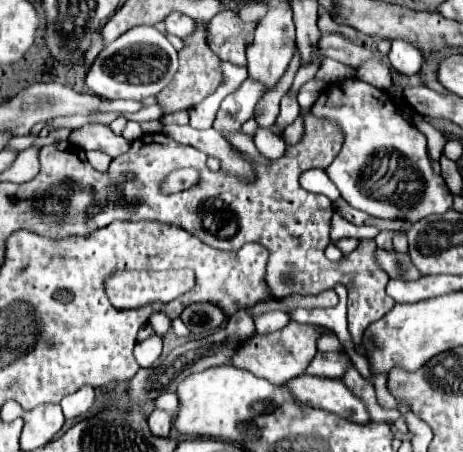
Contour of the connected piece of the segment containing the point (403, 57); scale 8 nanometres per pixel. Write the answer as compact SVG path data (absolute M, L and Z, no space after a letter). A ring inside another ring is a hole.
M394 40L394 42L392 42L388 60L390 60L390 66L392 66L398 74L404 74L404 76L414 76L414 74L418 74L420 68L422 68L422 62L424 62L420 50L416 50L416 48L410 46L408 42L400 42L400 40Z

